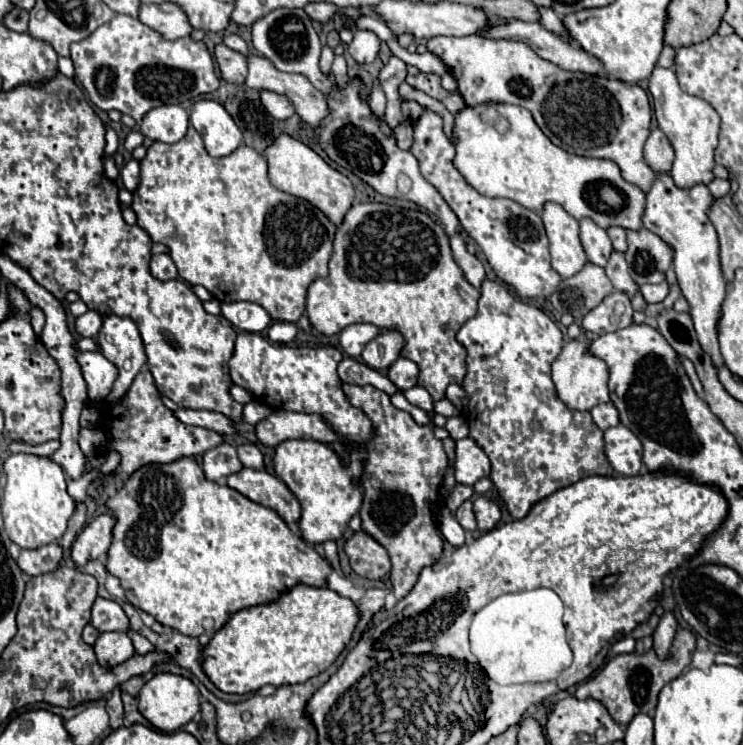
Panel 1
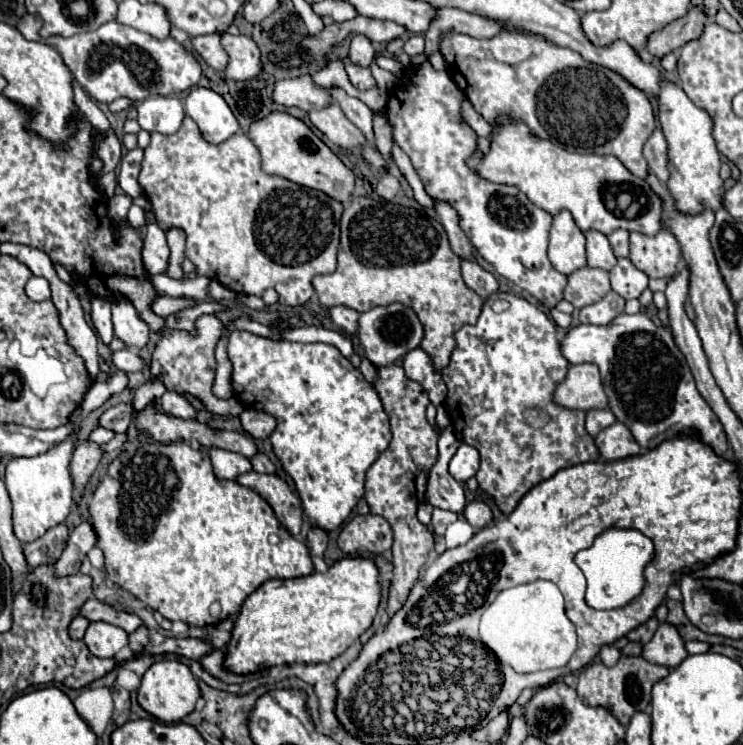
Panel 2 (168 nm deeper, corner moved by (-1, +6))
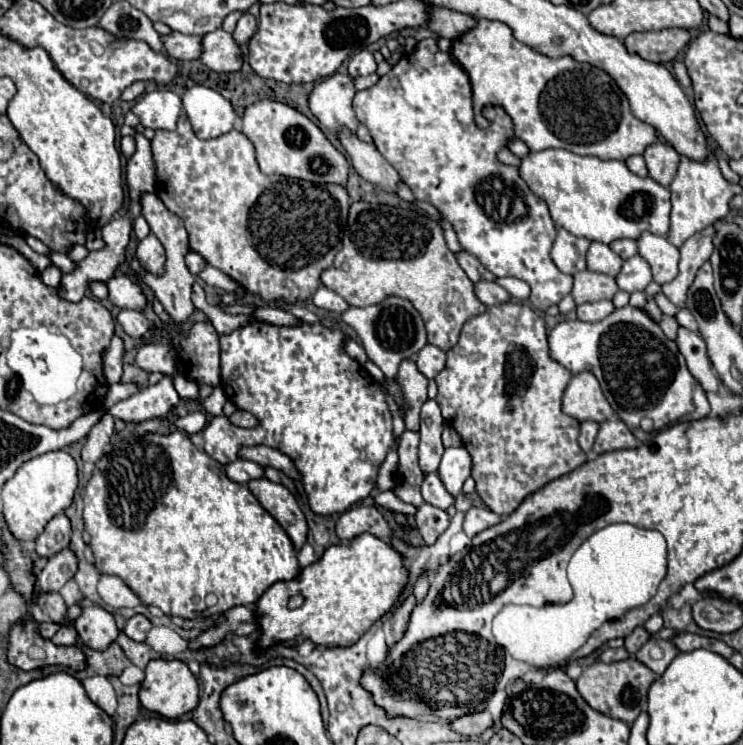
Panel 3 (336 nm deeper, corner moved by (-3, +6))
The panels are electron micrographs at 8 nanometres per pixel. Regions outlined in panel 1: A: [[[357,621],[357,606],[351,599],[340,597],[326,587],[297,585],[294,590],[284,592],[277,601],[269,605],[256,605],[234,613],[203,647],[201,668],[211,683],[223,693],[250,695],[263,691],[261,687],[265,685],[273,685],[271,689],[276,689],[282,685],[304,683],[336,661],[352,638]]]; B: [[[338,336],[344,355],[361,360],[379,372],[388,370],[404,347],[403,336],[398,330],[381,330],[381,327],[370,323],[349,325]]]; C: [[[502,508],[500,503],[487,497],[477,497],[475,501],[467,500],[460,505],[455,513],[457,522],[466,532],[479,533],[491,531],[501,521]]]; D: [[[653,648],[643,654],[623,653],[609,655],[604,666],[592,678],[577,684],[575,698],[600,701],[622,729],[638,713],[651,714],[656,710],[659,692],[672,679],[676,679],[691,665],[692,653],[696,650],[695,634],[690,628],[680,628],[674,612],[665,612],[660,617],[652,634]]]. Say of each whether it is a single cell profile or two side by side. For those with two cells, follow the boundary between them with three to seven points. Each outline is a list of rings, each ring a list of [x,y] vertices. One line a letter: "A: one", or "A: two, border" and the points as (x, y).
A: one
B: two, border (382, 330), (376, 338), (373, 338), (363, 348), (359, 355), (360, 359)
C: two, border (472, 502), (472, 510), (478, 530)
D: two, border (679, 627), (674, 632), (666, 656), (660, 657), (654, 651), (654, 648)

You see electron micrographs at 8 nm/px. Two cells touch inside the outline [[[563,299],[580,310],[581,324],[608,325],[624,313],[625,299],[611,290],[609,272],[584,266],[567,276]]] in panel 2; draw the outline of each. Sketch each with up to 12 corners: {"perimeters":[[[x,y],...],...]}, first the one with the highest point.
{"perimeters":[[[584,266],[567,276],[563,299],[580,310],[610,290],[609,272]],[[610,290],[579,311],[581,324],[608,325],[624,313],[625,299]]]}

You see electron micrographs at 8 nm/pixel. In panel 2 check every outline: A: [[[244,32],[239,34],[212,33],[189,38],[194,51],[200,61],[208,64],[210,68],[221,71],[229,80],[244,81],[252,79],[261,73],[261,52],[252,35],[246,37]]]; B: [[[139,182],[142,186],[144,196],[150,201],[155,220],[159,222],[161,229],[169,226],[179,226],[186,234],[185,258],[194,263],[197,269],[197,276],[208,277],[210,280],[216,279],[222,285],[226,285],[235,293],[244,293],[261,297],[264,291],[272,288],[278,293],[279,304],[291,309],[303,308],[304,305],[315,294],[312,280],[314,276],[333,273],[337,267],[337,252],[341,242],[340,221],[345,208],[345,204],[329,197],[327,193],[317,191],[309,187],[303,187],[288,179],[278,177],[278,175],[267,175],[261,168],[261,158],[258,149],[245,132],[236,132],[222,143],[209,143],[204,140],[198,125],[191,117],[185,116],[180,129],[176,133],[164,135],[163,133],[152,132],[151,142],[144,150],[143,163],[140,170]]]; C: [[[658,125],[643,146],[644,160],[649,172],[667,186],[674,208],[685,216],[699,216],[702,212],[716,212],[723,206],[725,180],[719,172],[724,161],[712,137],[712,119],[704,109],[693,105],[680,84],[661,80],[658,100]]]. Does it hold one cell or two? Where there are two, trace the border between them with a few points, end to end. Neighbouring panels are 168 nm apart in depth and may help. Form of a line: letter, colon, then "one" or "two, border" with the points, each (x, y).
A: two, border (221, 33), (219, 39), (220, 46), (227, 55), (223, 71)
B: one
C: two, border (659, 126), (667, 143), (667, 159), (670, 173), (666, 184)

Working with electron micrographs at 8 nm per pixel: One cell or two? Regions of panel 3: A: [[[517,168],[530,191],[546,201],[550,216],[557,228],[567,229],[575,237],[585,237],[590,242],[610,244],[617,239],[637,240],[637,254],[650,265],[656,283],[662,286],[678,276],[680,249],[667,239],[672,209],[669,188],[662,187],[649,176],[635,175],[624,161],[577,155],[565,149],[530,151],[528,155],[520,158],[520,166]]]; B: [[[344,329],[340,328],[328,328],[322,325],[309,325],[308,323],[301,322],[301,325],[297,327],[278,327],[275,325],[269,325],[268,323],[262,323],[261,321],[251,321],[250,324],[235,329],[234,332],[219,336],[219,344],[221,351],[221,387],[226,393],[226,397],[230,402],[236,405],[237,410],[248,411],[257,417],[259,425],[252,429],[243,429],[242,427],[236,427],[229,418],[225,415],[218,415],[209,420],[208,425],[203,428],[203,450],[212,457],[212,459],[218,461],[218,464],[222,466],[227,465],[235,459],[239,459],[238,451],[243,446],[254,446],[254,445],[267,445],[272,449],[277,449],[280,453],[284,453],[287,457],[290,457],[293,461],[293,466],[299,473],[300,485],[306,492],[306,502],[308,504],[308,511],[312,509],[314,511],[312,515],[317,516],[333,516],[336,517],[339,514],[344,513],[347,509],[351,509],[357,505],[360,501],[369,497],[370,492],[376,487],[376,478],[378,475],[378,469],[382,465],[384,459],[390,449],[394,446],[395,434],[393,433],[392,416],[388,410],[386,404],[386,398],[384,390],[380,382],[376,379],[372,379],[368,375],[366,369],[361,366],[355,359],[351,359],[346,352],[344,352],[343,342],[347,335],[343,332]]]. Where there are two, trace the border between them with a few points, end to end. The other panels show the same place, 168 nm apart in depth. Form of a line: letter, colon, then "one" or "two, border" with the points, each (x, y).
A: two, border (666, 236), (644, 231), (637, 240)
B: one

